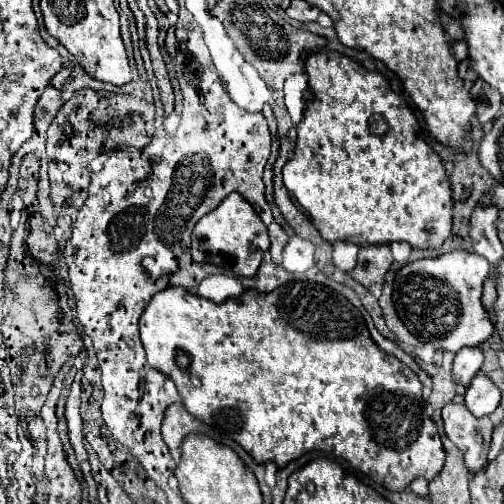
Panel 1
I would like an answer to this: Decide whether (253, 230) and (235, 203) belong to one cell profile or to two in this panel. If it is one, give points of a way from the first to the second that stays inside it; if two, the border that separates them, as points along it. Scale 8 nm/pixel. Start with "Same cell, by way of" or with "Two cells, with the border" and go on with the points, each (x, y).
Same cell, by way of (233, 215)

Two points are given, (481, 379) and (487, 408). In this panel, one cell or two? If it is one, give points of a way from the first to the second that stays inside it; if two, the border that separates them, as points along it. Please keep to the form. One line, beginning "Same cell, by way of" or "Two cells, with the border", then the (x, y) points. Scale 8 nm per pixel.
Same cell, by way of (484, 394)

